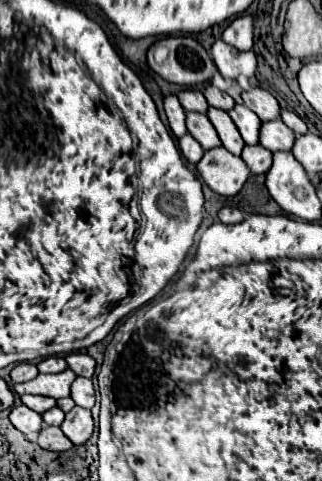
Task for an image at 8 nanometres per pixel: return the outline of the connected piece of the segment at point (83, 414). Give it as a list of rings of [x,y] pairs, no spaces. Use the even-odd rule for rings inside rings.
[[[73,407],[65,415],[65,421],[61,423],[61,431],[71,439],[73,445],[83,445],[93,433],[91,411],[83,407]]]

